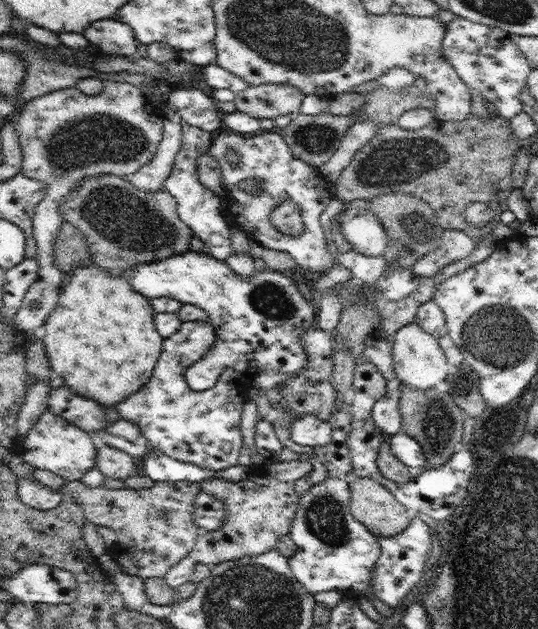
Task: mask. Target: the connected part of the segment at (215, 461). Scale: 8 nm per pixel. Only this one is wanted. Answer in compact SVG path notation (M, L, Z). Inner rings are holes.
M208 321L183 322L175 334L164 339L159 360L147 384L115 406L120 418L139 425L152 448L181 462L213 471L237 465L243 446L239 429L241 412L248 400L248 382L232 368L221 373L213 388L197 391L187 384L187 367L202 359L215 339L215 331Z

